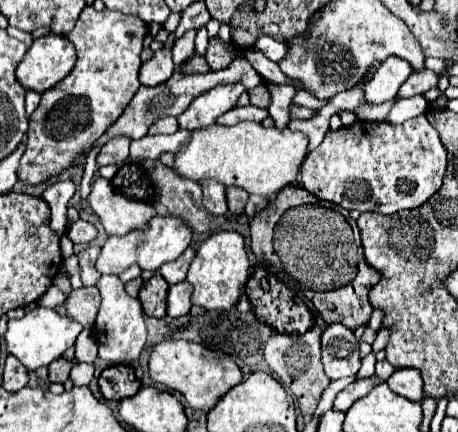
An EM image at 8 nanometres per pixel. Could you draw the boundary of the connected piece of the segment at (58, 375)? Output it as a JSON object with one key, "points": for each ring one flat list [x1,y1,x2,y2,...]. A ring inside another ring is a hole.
{"points":[[57,358,55,362,49,364,49,380,63,384,63,382,69,378,71,366,73,366,73,362,69,362,69,360,65,360,65,358]]}

